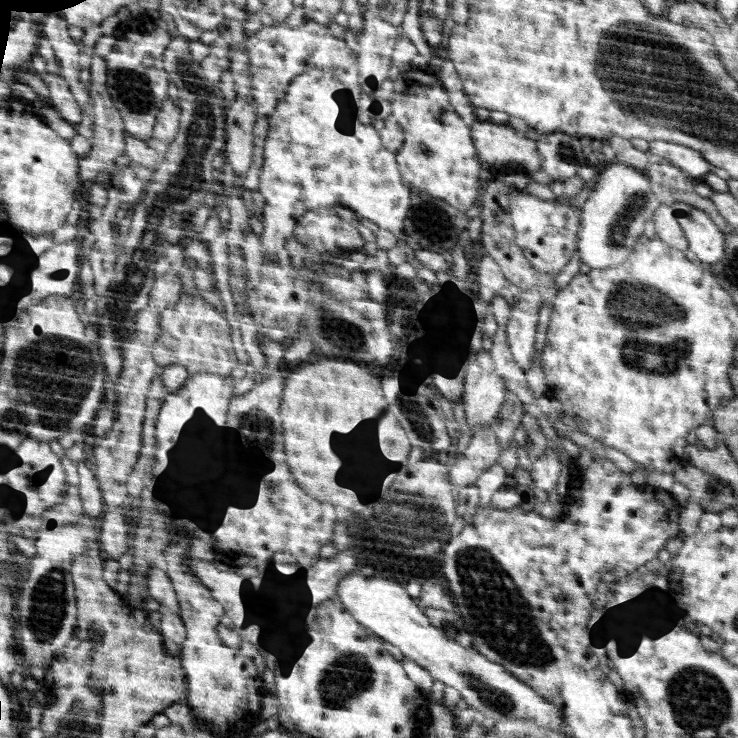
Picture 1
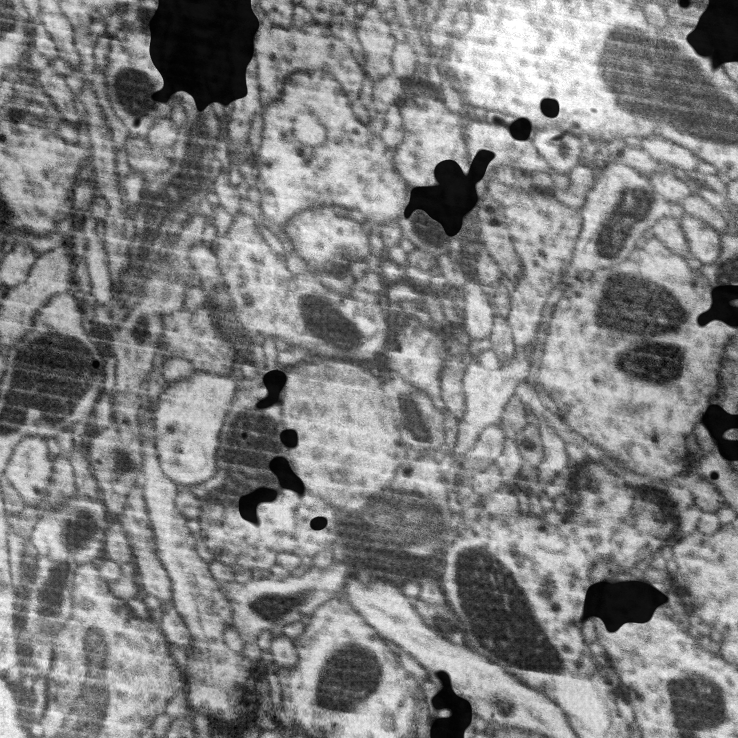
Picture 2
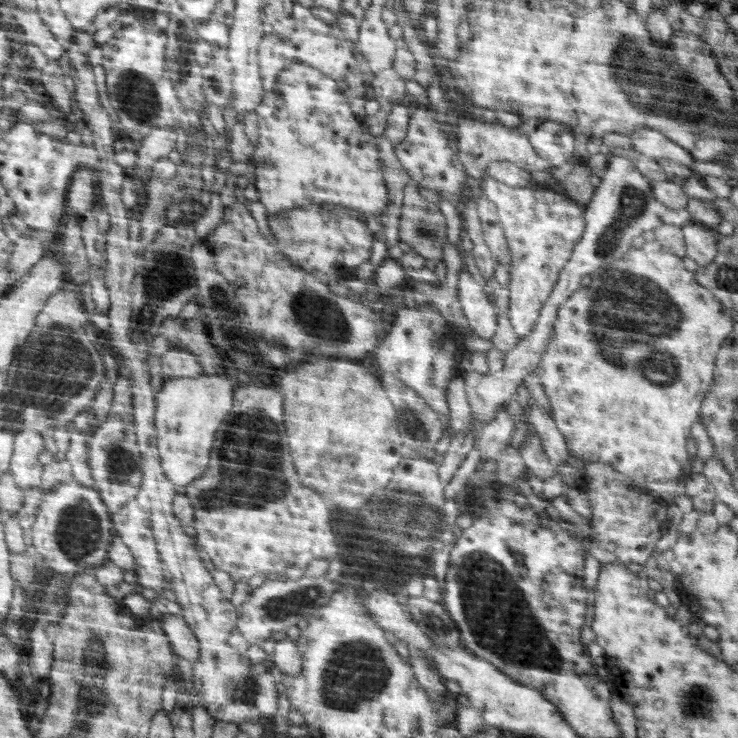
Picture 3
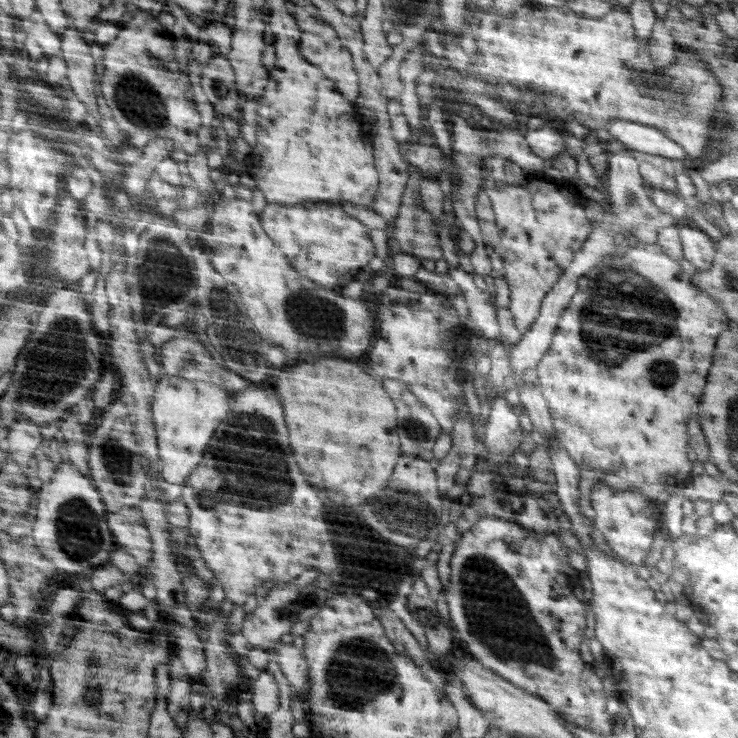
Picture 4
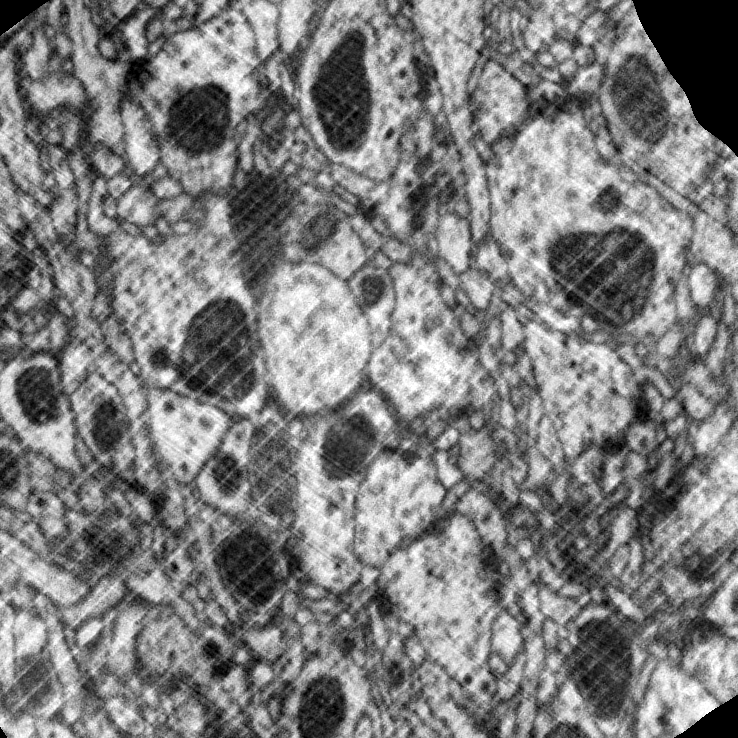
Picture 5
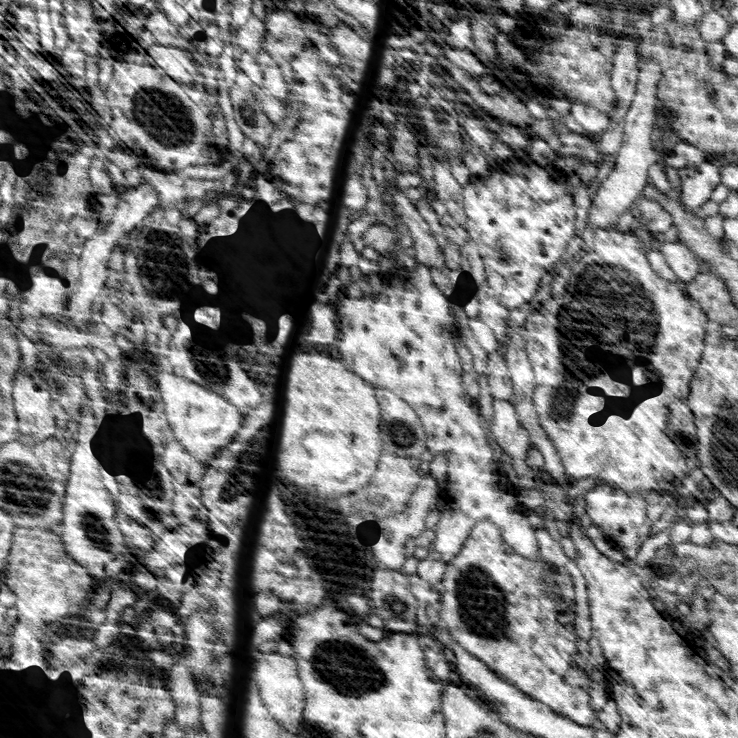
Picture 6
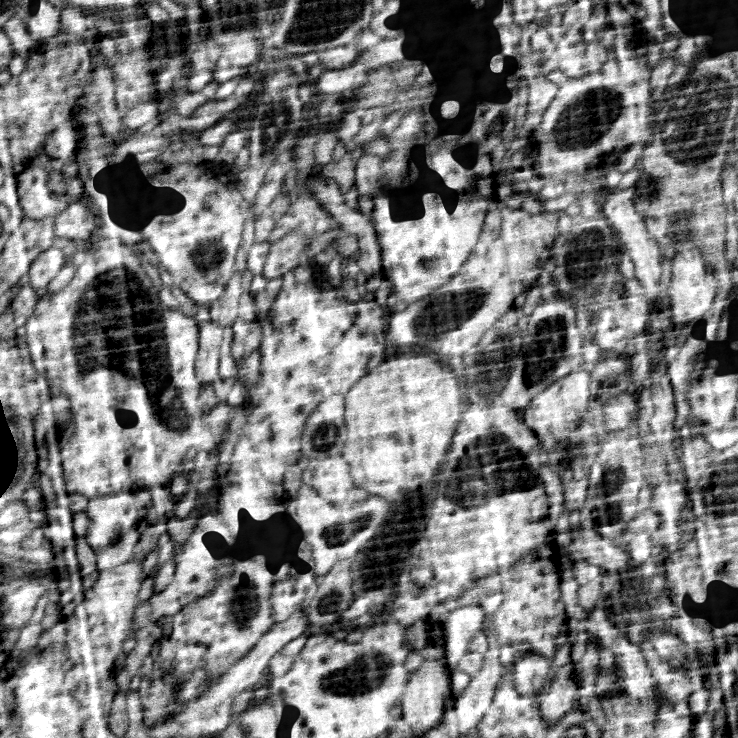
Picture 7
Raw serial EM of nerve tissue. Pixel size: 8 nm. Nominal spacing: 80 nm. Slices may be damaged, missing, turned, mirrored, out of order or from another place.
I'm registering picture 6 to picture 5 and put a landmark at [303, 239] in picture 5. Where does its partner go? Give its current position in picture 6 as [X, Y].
[370, 511]

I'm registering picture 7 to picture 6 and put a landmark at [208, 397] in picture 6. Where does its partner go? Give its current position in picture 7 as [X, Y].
[547, 394]

